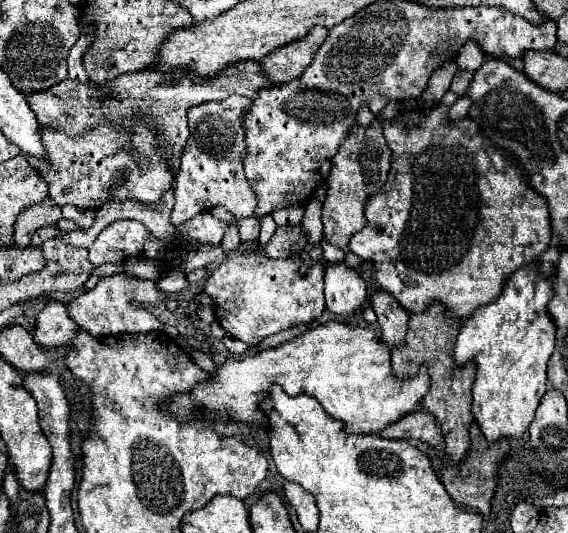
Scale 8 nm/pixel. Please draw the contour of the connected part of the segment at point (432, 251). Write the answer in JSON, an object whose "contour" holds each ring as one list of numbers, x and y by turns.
{"contour":[[438,104,436,108,430,108,426,112,420,112,420,110,416,110,416,112,402,112,398,118,384,122,382,128,384,128,384,138,386,138,388,146,392,146,392,168,390,168,388,182,386,182,388,196,384,196,384,190,382,190,374,198,370,198,370,202,366,206,366,220,368,220,368,224,366,224,366,228,362,228,360,232,356,232,350,238,348,248,354,254,358,254,364,262,372,264,372,274,374,274,376,284,382,290,390,292,394,298,398,298,398,302,408,312,422,312,432,300,442,300,448,306,448,310,450,310,448,316,450,318,460,318,464,322,466,318,470,318,470,314,478,306,492,302,502,292,502,286,504,286,506,278,514,270,538,260,544,254,544,250,546,250,546,246,548,246,548,242,552,238,546,200,540,194,536,194,528,186,528,182,524,182,520,166,514,164,512,160,508,160,508,152,496,148,486,136,482,136,482,130,470,118,464,118,458,124,452,124,448,120,448,106,444,106,444,104]]}

